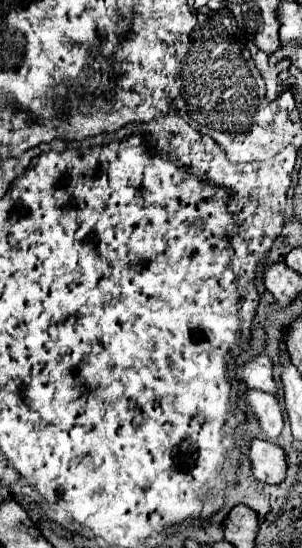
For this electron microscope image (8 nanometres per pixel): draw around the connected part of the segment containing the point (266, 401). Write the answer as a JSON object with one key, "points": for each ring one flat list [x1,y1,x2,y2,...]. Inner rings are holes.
{"points":[[248,390,246,400,252,408,254,418,260,422,262,430,270,440,276,440,284,428,284,414,276,400,276,396,270,396,262,390]]}

